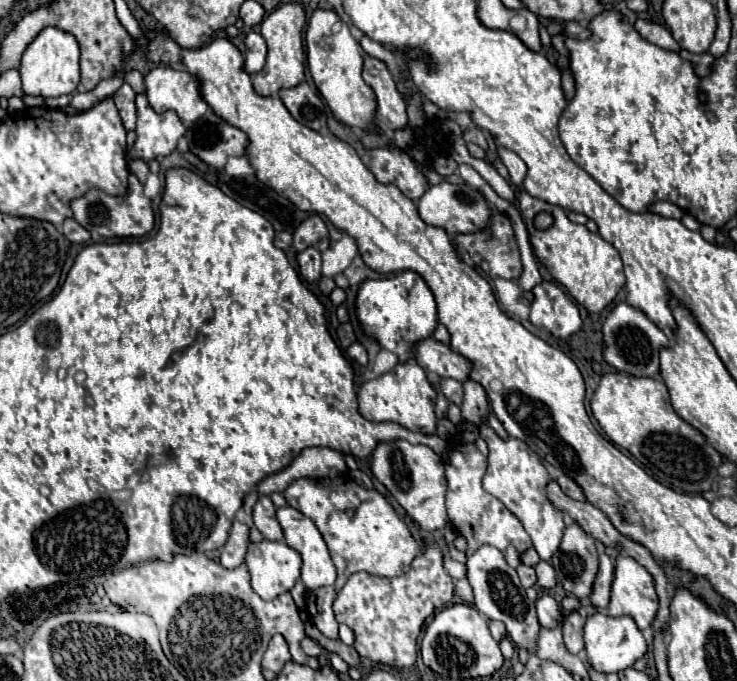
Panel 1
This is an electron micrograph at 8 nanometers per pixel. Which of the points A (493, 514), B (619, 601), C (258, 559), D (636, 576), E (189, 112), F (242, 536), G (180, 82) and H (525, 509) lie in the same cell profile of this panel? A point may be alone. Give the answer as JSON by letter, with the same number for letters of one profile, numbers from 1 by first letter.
{"A":1,"B":2,"C":3,"D":2,"E":4,"F":5,"G":4,"H":6}

